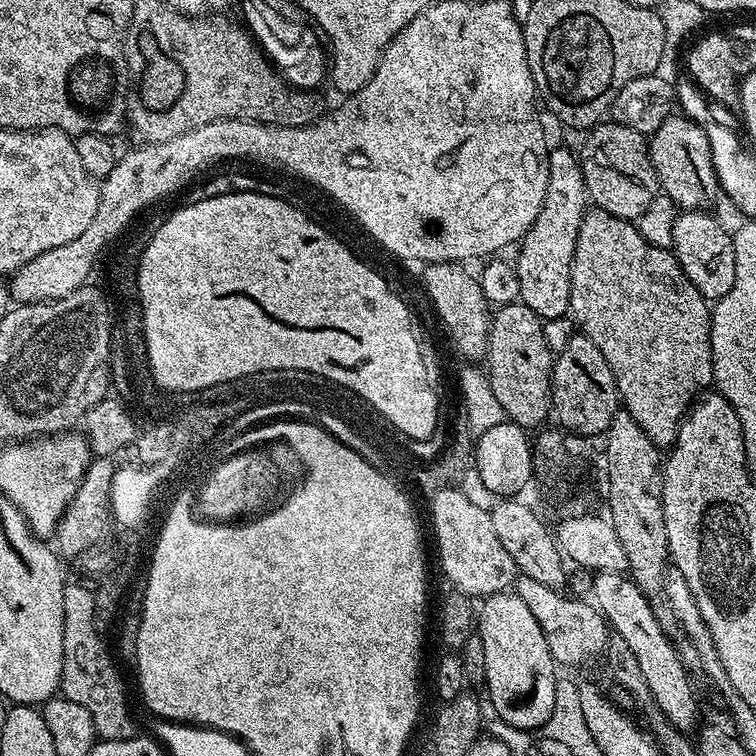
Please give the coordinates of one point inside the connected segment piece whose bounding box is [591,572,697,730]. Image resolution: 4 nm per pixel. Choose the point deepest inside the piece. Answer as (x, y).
(622, 603)

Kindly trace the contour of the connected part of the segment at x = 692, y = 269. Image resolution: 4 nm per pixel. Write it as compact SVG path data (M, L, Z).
M708 210L699 212L681 211L674 222L674 242L671 251L680 264L680 269L690 278L690 282L702 293L705 300L715 302L730 294L730 286L734 286L734 246L732 245L733 233L727 232L718 221L712 217Z

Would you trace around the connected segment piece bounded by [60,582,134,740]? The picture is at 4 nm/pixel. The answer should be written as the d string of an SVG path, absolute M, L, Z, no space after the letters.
M65 583L62 594L62 674L60 675L60 692L65 700L78 702L78 706L84 707L90 718L94 718L96 734L100 740L125 740L134 735L132 728L132 716L128 713L128 700L124 697L124 680L112 661L113 653L100 648L100 641L93 635L92 629L92 600L83 590L82 583Z

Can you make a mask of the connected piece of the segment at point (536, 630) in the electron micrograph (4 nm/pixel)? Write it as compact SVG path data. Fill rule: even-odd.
M515 591L495 592L478 608L478 635L486 650L486 689L495 715L515 728L537 728L554 710L558 665L546 646L542 626Z

